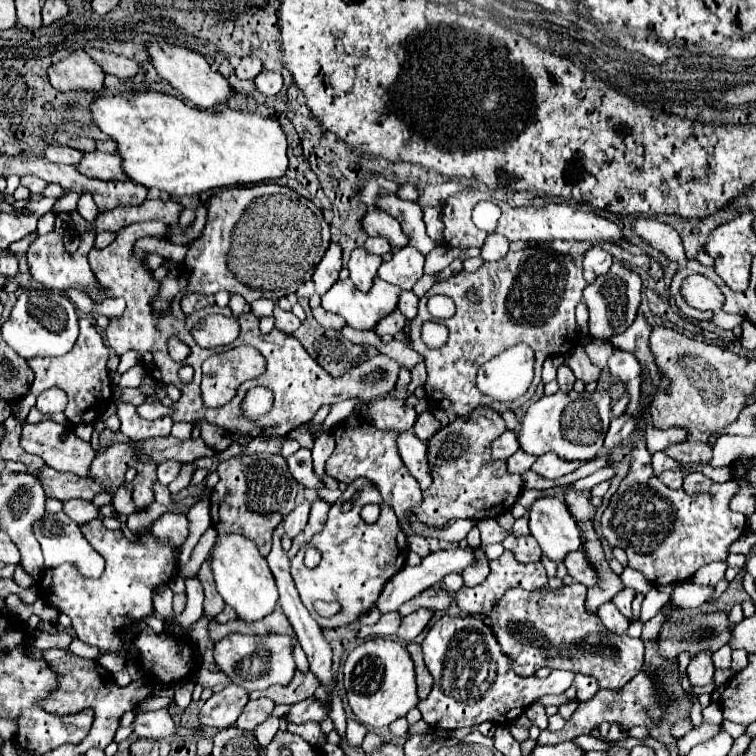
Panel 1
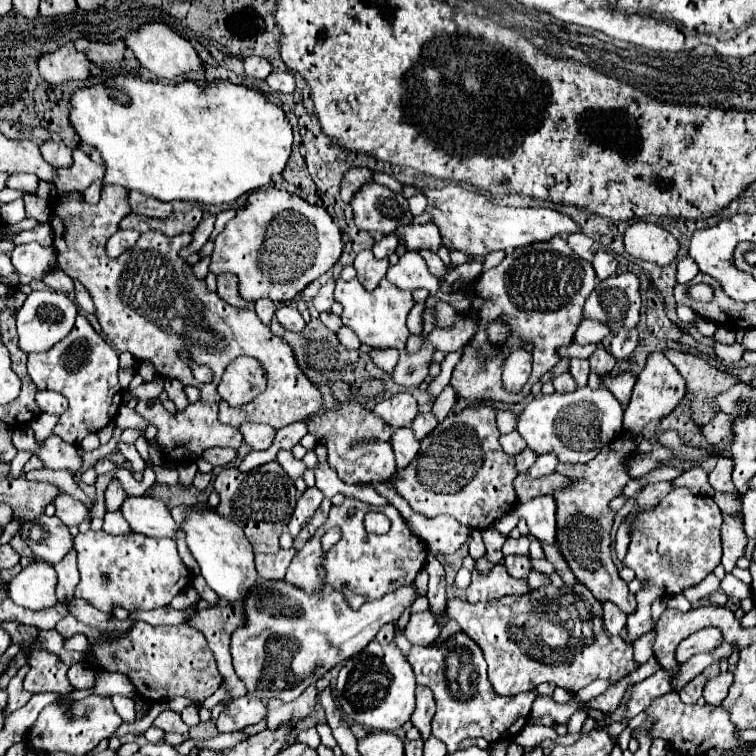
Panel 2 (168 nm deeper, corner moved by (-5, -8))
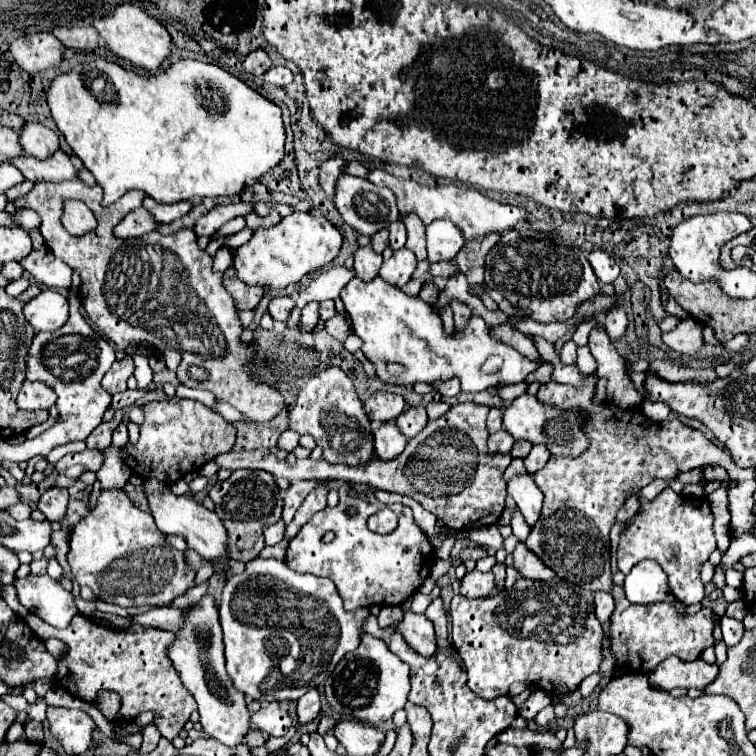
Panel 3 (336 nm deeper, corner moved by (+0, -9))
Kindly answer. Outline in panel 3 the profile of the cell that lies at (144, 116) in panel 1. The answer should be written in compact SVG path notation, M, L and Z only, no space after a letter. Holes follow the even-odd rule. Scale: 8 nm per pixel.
M105 59L81 63L71 73L53 79L47 103L73 153L83 159L103 187L105 207L129 189L141 189L159 203L191 197L237 197L245 191L249 179L263 177L283 159L281 109L231 73L201 61L177 61L161 75L139 75Z

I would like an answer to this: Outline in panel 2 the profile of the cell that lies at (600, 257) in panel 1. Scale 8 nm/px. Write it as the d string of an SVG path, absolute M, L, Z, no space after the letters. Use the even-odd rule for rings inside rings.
M598 250L594 254L594 260L592 260L592 266L596 270L596 276L598 280L606 280L610 276L614 276L618 272L618 260L614 258L612 252L608 250Z

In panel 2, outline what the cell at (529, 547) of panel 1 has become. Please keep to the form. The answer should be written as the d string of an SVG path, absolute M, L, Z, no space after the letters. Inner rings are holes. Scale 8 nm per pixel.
M506 556L506 570L512 578L526 578L530 574L530 564L528 556Z

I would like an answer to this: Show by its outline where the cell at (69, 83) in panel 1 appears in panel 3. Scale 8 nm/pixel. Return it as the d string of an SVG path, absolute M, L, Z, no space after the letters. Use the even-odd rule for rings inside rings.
M33 33L11 43L17 65L27 73L39 73L63 63L63 45L53 33Z

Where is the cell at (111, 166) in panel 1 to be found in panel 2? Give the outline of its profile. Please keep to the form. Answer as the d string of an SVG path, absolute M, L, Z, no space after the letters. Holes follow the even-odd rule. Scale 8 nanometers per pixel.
M80 148L72 152L72 166L58 168L56 176L52 178L52 184L56 186L58 194L64 192L84 192L94 180L104 176L104 166L94 164Z

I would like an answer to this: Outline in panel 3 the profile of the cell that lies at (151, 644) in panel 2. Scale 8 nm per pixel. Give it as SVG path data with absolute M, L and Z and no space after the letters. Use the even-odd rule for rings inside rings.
M33 613L25 617L25 623L39 639L45 641L49 637L57 637L67 645L59 663L59 669L63 667L63 677L55 679L55 683L71 695L93 701L99 689L115 691L121 697L119 717L129 721L143 711L155 711L155 725L169 741L179 735L185 721L195 711L195 699L187 693L171 665L171 659L167 657L167 645L175 640L173 632L143 629L143 625L131 625L129 629L117 631L81 613L75 615L71 625L65 629L53 629Z

